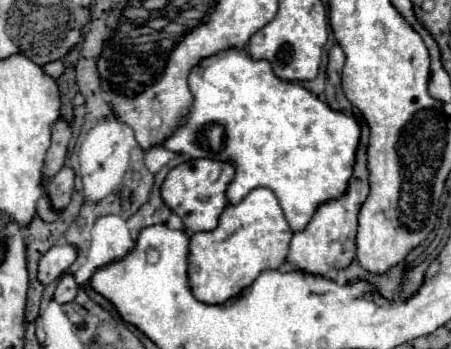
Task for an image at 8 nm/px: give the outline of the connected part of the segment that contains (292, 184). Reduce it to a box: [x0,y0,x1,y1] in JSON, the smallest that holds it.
[163,49,361,233]

